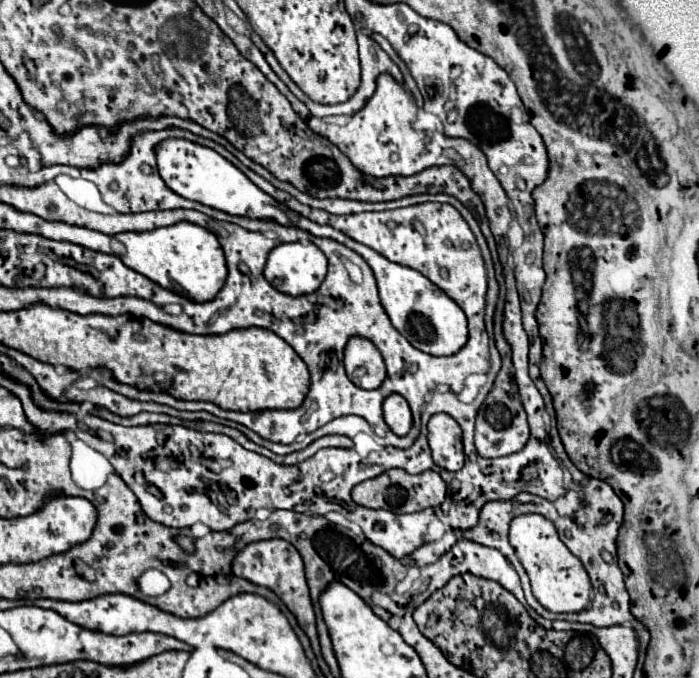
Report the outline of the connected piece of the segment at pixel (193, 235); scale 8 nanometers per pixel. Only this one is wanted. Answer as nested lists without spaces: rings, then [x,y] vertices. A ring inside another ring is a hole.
[[[183,220],[147,232],[121,232],[119,240],[125,244],[125,264],[129,268],[167,290],[187,294],[195,302],[215,298],[219,286],[223,286],[223,278],[227,278],[227,264],[221,244],[217,236],[203,226]]]

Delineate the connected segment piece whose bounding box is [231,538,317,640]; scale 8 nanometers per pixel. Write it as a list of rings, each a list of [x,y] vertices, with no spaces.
[[[281,538],[251,542],[233,558],[231,566],[233,566],[235,576],[249,580],[253,584],[271,588],[283,600],[283,604],[295,614],[299,626],[305,630],[309,640],[317,640],[315,612],[313,612],[313,604],[309,598],[309,588],[307,588],[307,580],[303,572],[303,560],[295,546],[291,546],[287,540],[281,540]]]

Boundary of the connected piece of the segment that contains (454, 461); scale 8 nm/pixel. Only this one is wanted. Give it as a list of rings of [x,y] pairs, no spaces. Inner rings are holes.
[[[433,414],[427,424],[427,440],[431,440],[433,460],[439,468],[457,472],[463,468],[463,444],[461,428],[449,414]]]

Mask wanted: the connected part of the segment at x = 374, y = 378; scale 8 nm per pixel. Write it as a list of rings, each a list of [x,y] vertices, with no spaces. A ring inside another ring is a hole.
[[[361,336],[349,338],[345,346],[345,370],[349,380],[365,390],[379,388],[385,380],[385,362],[377,346]]]

